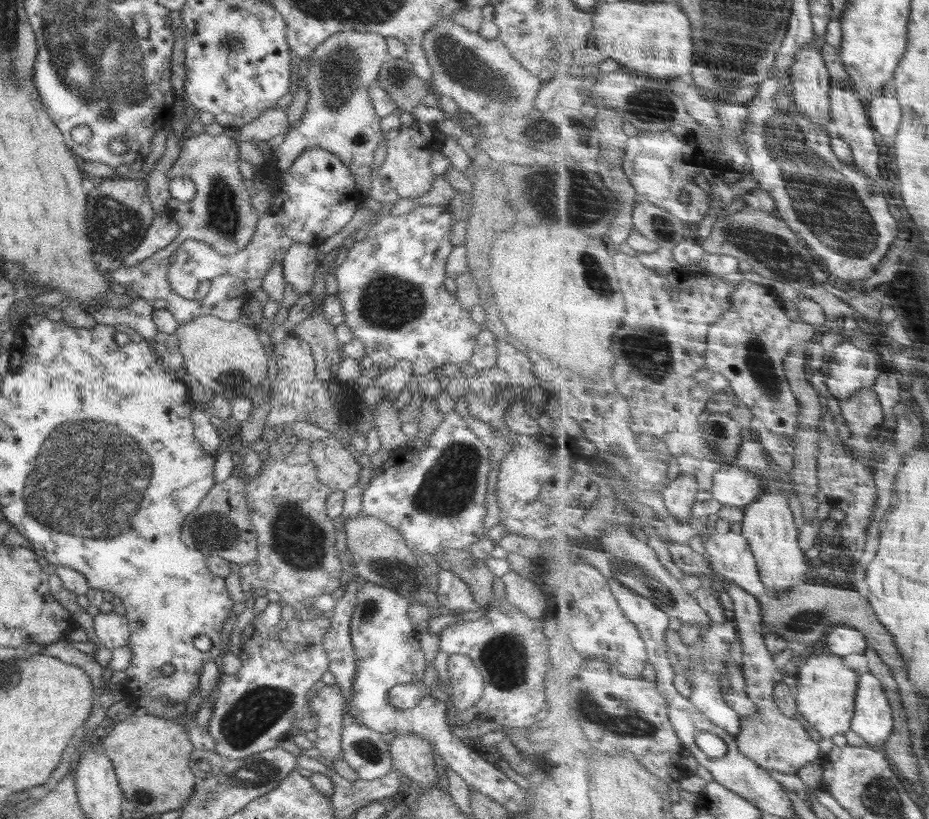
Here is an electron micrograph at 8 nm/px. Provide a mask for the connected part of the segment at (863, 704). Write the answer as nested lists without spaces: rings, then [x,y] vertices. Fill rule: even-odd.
[[[872,672],[864,673],[860,682],[852,730],[863,736],[868,744],[888,741],[896,723],[883,682]]]

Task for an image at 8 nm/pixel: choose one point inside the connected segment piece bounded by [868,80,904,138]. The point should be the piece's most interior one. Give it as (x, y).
(886, 113)

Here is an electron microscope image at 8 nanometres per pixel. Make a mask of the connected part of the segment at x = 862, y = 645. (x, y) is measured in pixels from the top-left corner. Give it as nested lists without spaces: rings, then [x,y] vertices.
[[[851,625],[836,627],[828,633],[826,640],[833,653],[844,657],[848,654],[863,654],[870,646],[867,637]]]

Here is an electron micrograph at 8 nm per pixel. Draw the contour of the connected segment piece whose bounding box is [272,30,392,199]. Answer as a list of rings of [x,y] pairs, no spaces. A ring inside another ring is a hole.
[[[353,30],[335,32],[323,40],[312,52],[311,59],[297,61],[302,71],[302,85],[310,95],[299,123],[289,127],[282,144],[273,147],[272,159],[278,170],[286,170],[310,148],[330,151],[345,163],[352,173],[356,188],[367,198],[372,182],[371,166],[380,141],[387,136],[381,129],[381,118],[376,114],[369,91],[377,83],[382,64],[390,56],[385,36],[375,32]]]

